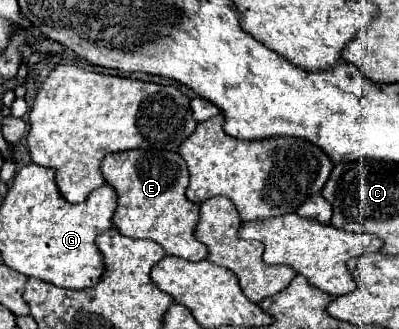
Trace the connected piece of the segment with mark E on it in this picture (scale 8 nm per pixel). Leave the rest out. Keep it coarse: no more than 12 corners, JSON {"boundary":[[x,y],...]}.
{"boundary":[[123,150],[101,162],[113,226],[167,256],[205,260],[177,152]]}

